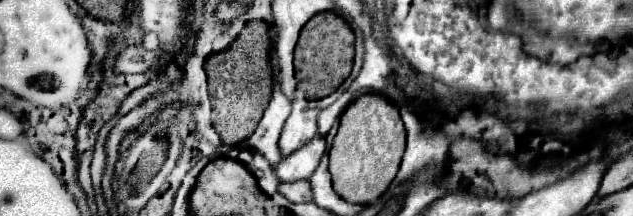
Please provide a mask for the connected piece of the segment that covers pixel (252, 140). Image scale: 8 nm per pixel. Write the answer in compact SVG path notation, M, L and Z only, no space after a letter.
M275 83L273 93L271 93L271 101L269 101L255 133L243 143L245 149L253 149L253 151L261 153L269 161L271 169L277 169L277 165L281 161L277 141L279 141L283 123L289 117L289 111L291 111L291 103L287 101L287 97L281 95L281 91Z

